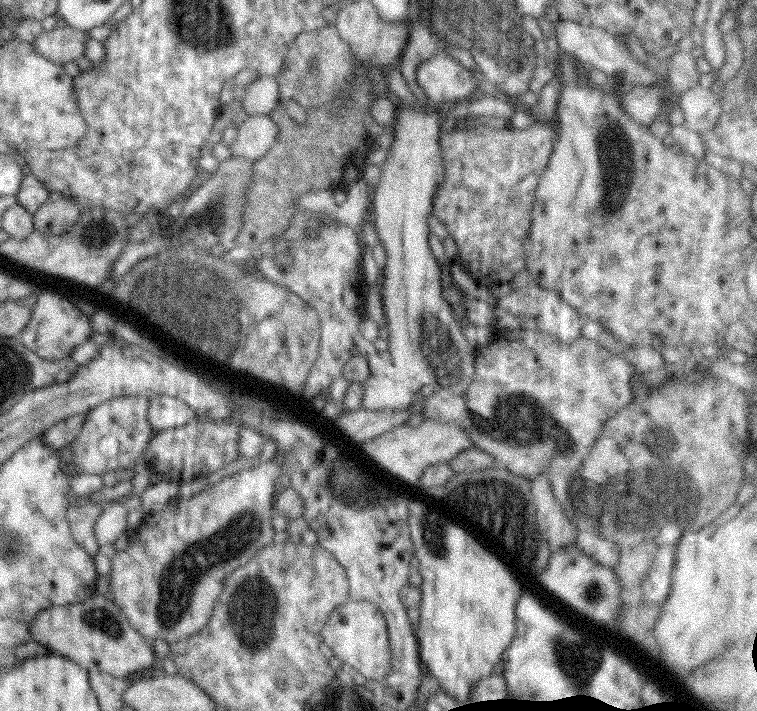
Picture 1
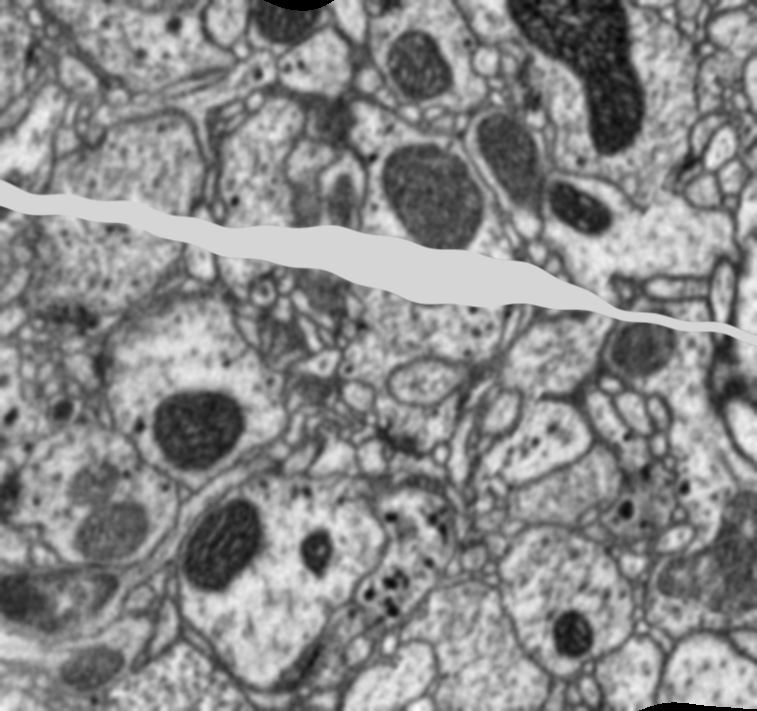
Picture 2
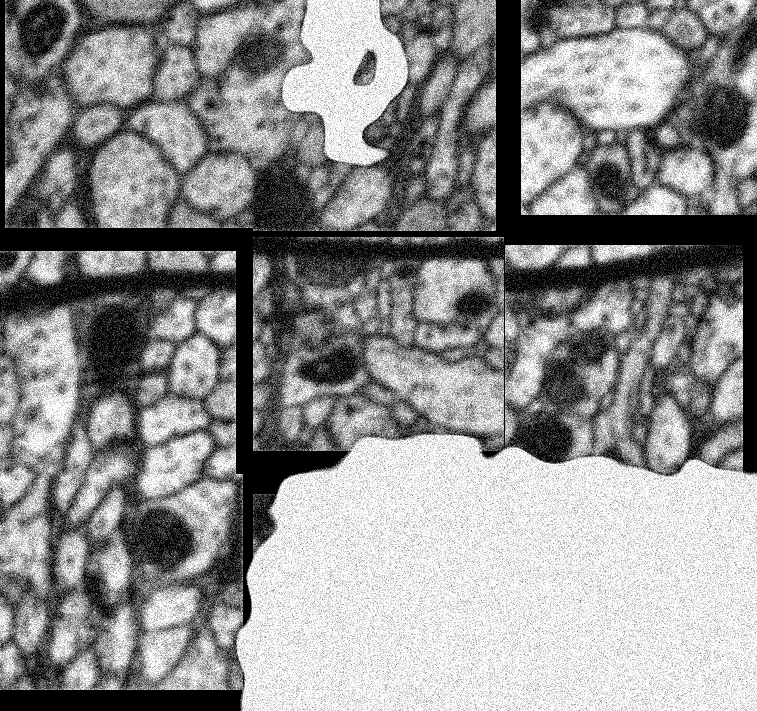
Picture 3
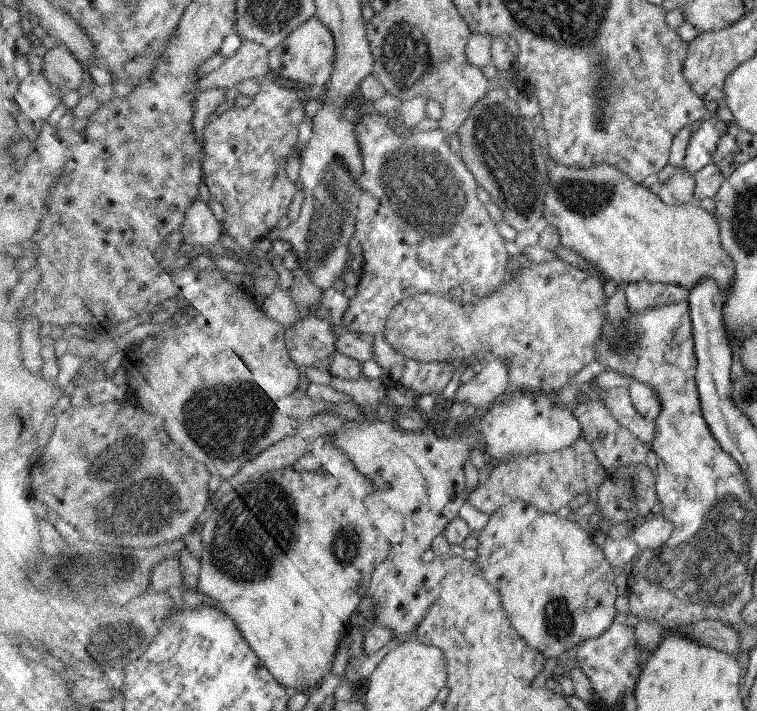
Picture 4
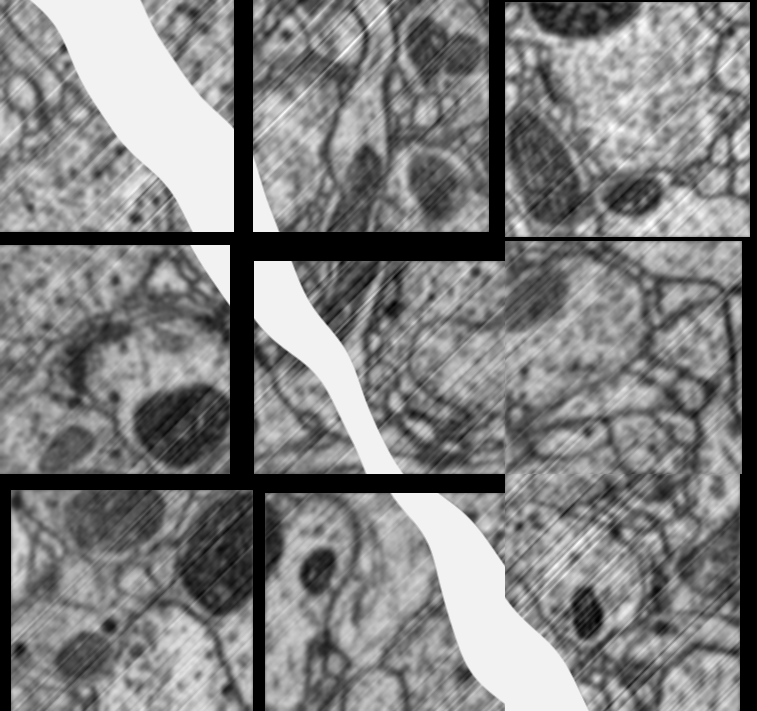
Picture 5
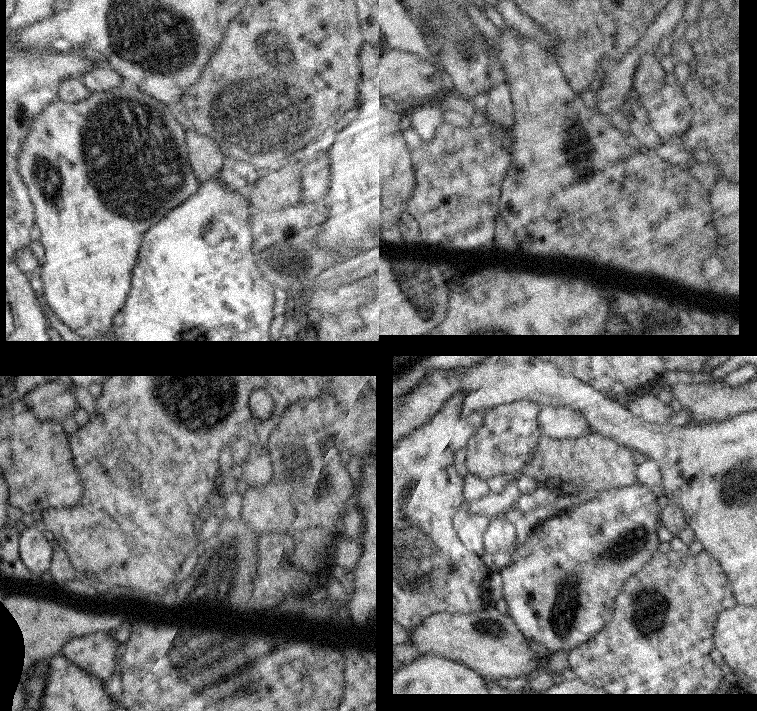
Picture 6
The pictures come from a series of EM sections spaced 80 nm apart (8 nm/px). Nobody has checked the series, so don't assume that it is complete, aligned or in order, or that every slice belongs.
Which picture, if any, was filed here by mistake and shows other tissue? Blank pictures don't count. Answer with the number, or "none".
3

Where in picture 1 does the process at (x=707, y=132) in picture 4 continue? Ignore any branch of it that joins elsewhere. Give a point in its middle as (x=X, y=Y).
(x=5, y=173)

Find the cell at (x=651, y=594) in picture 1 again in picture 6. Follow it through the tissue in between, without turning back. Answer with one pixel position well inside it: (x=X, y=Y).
(x=313, y=176)

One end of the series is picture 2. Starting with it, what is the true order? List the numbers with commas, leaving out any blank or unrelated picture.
2, 4, 5, 6, 1

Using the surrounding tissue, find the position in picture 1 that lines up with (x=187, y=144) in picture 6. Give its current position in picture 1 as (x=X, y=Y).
(x=544, y=521)

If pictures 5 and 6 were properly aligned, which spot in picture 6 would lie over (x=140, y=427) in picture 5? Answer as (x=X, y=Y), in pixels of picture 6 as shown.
(x=200, y=34)

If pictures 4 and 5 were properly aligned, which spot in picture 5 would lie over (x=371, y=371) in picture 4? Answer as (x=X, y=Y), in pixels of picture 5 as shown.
(x=393, y=406)

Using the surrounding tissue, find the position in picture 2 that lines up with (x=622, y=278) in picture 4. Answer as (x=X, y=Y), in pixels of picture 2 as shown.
(x=645, y=276)

